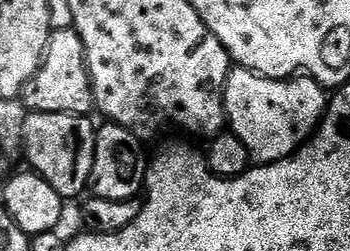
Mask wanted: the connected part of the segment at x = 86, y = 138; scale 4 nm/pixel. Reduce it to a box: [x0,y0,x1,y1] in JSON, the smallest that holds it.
[22,112,97,199]

